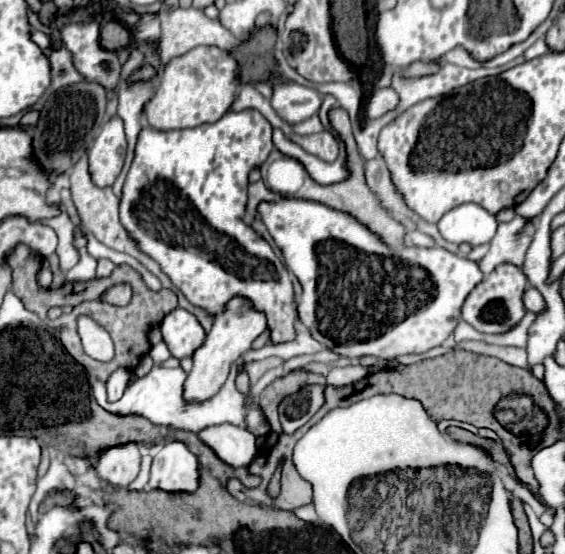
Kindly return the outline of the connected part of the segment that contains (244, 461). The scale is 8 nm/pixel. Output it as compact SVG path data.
M210 426L202 430L198 436L216 452L220 460L234 468L248 466L256 456L256 436L242 426Z

